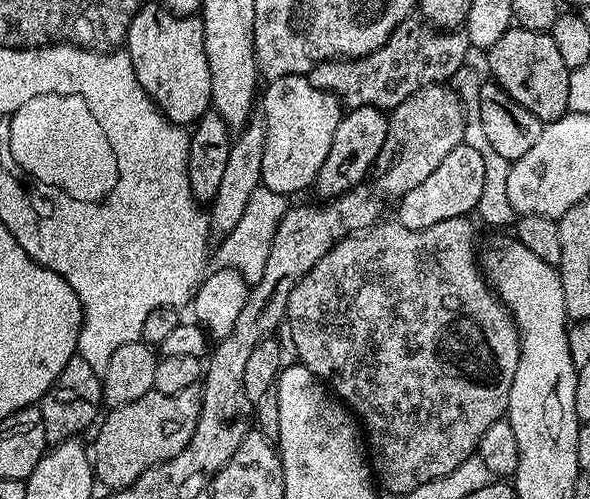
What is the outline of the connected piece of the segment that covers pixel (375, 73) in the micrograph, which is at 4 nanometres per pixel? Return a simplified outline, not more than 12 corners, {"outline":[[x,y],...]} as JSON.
{"outline":[[410,16],[365,58],[306,76],[345,107],[390,112],[465,69],[464,32]]}

